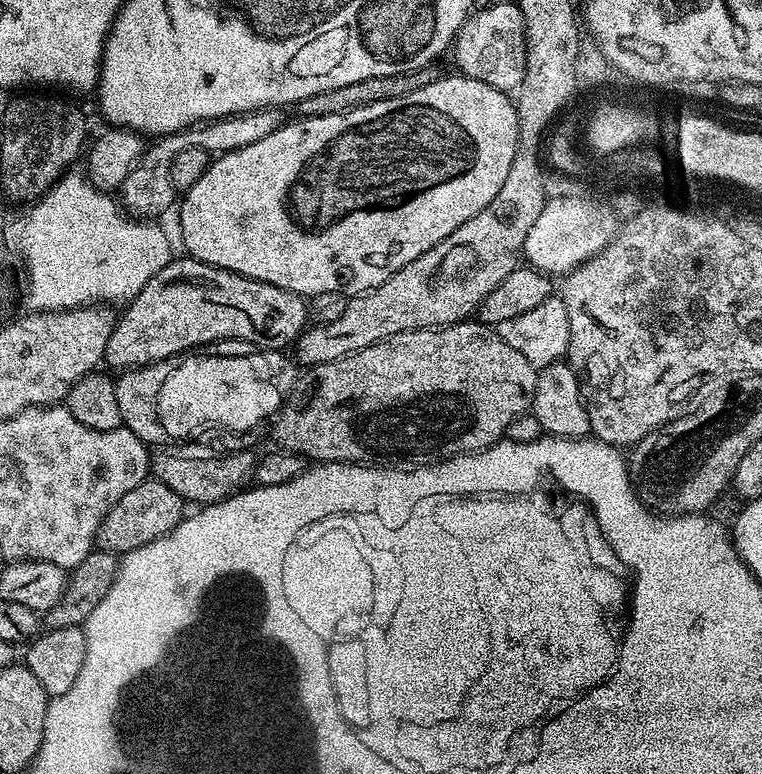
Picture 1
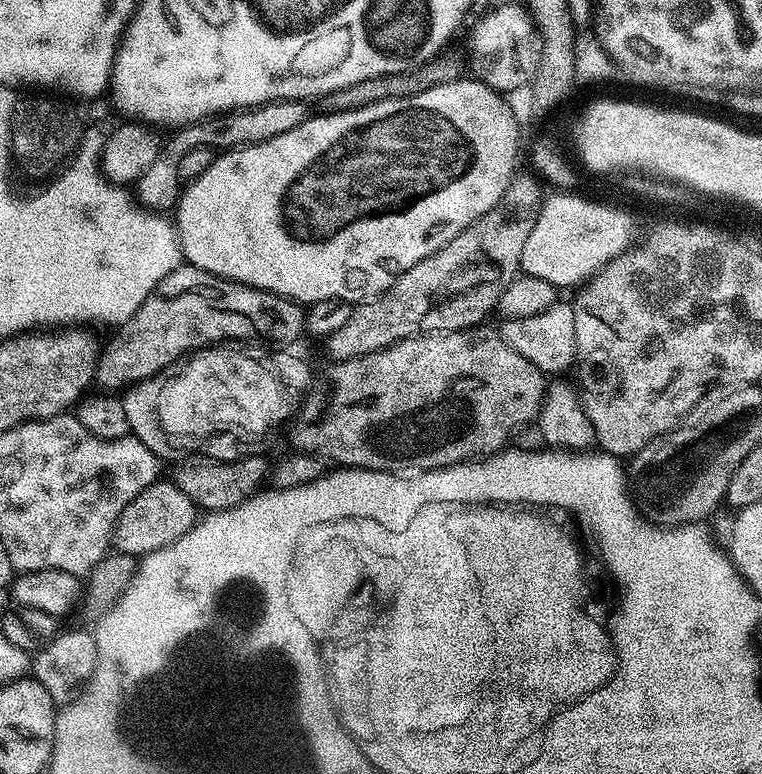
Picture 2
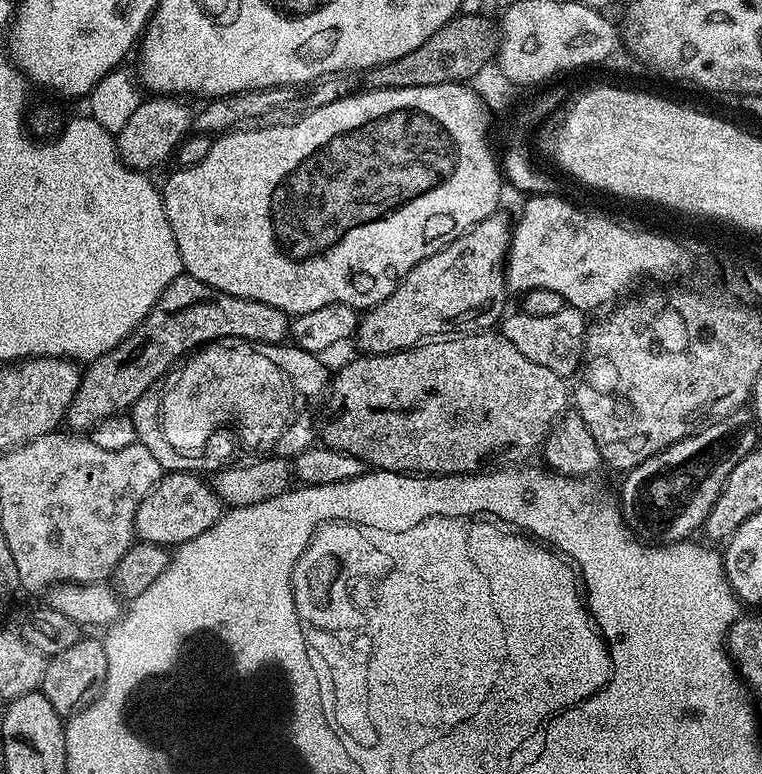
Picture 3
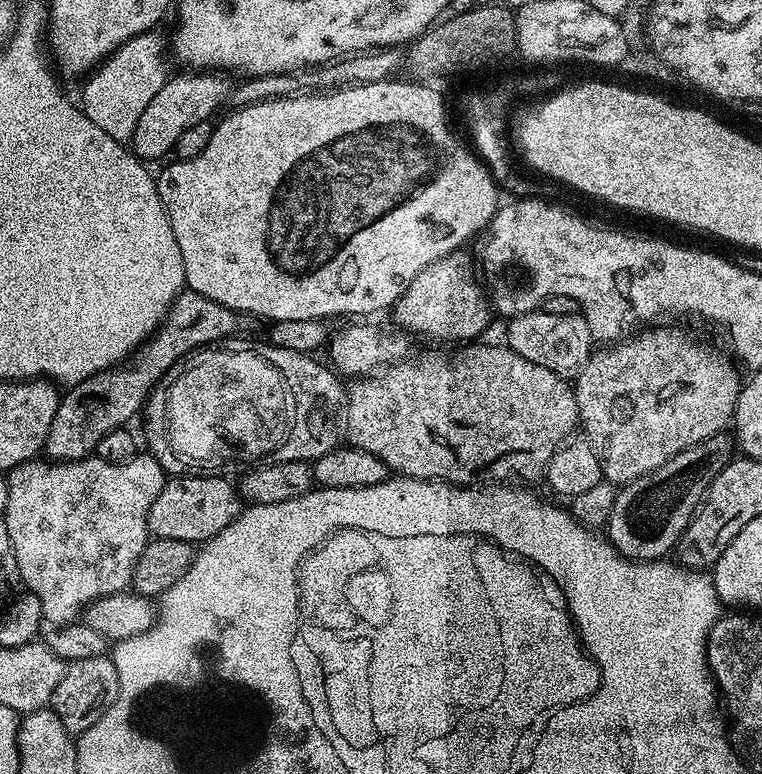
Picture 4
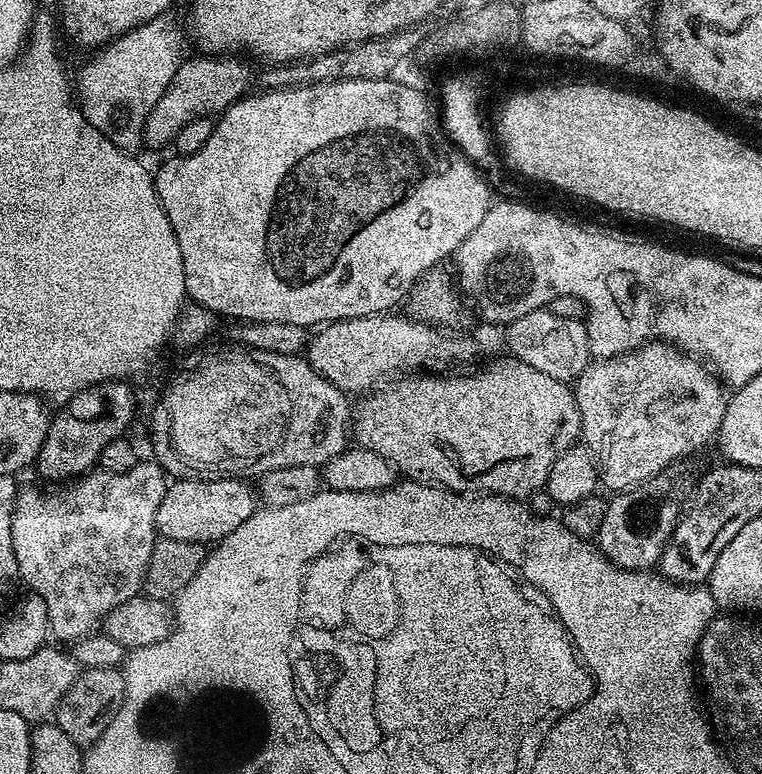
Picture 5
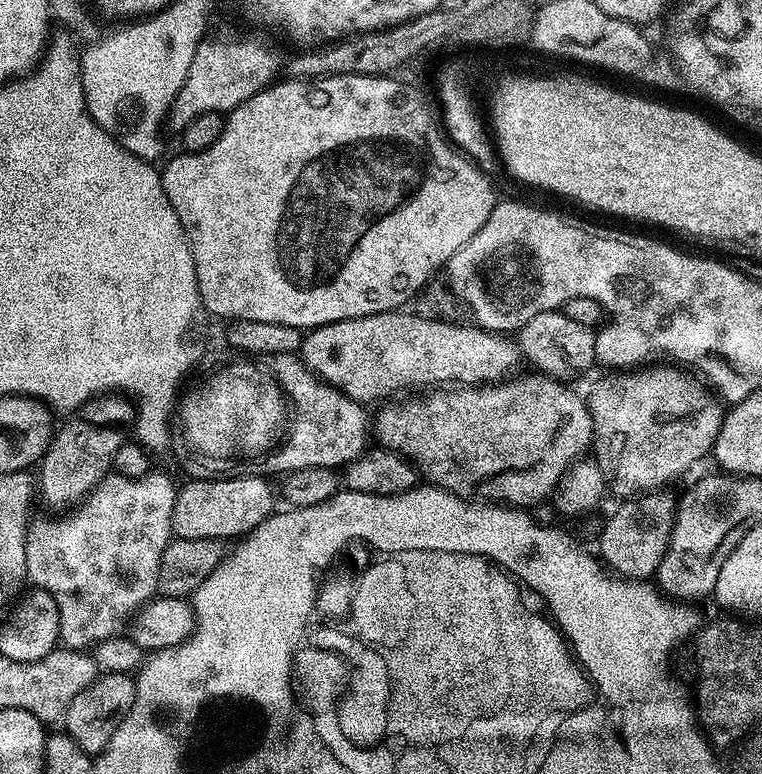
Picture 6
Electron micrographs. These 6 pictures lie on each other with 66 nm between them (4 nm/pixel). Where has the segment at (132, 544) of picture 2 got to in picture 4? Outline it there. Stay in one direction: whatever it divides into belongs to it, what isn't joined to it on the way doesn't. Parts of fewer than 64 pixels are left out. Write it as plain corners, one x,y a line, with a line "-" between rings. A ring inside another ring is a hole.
173,475
164,489
154,498
154,506
148,511
148,531
156,538
175,540
212,540
224,532
236,520
240,512
241,497
237,489
223,475
205,476

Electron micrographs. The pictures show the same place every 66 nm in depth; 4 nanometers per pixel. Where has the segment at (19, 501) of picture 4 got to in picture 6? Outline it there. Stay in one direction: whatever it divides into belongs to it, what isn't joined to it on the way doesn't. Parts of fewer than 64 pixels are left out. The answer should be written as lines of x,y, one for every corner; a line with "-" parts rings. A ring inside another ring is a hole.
156,470
149,471
147,476
143,476
142,478
126,478
125,476
118,476
115,474
109,474
104,477
103,480
100,481
99,484
96,485
95,488
92,489
91,492
88,493
87,496
84,497
82,503
73,511
71,514
73,516
68,516
65,520
60,520
57,524
40,524
31,529
28,533
28,545
26,546
26,570
28,571
27,579
31,581
33,585
37,588
41,588
44,591
48,591
54,598
54,602
57,603
58,614
60,615
60,635
59,635
59,643
63,645
65,648
71,648
73,650
92,650
95,649
97,644
101,644
103,640
110,638
111,636
121,635
125,631
126,625
135,617
136,613
140,611
141,608
144,607
145,604
148,603
149,600
153,599
157,595
158,592
158,566
162,562
162,554
166,550
166,546
168,545
169,540
173,539
174,533
172,531
172,511
174,510
174,502
176,501
176,493
177,489
175,487
172,488
172,484
167,480
166,477
163,476
162,473
156,472

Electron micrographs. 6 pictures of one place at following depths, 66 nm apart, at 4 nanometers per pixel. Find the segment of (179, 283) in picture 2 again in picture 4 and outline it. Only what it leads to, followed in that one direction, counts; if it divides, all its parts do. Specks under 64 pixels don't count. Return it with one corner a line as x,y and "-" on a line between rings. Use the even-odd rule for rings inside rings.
181,291
172,301
159,328
140,347
114,367
95,372
90,378
71,385
61,395
43,451
49,452
47,455
56,462
83,460
85,456
93,455
98,442
102,442
110,430
123,428
129,423
127,420
141,415
153,389
178,362
198,348
231,337
235,333
232,331
236,328
236,320
237,313
226,306
197,292

